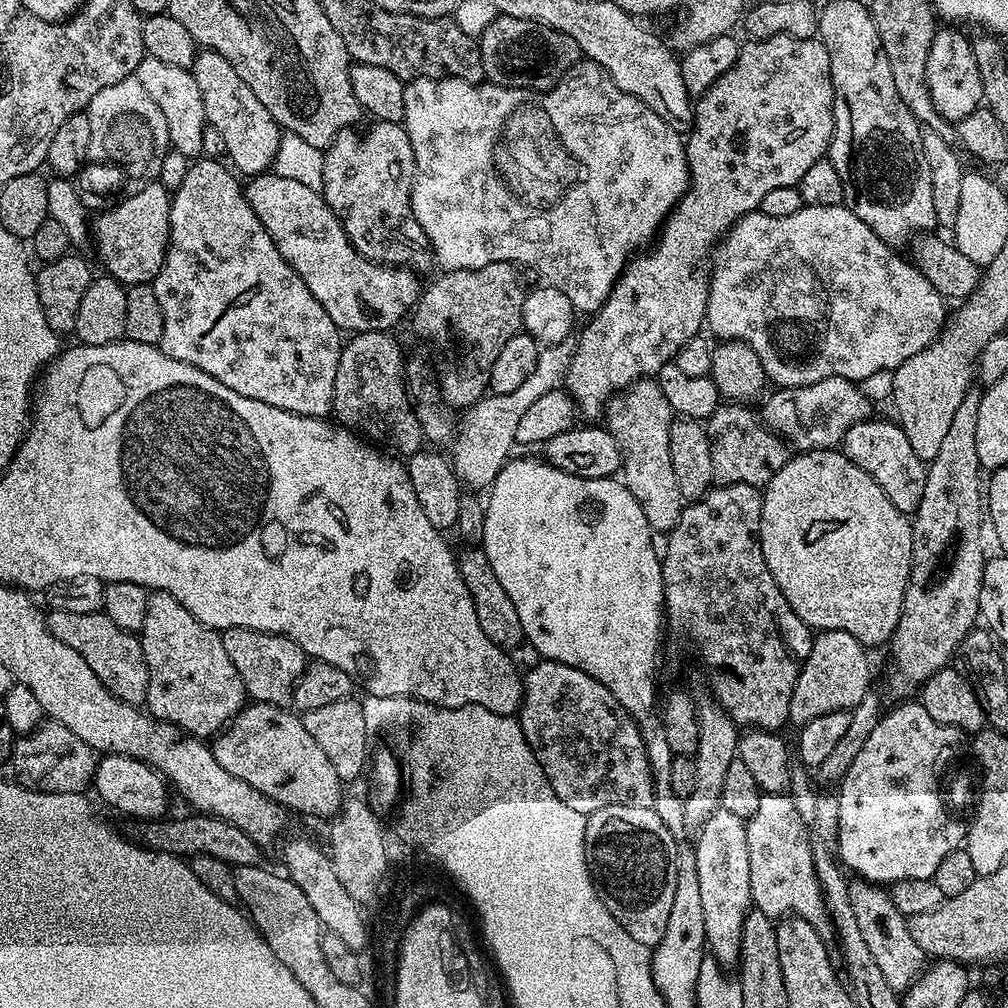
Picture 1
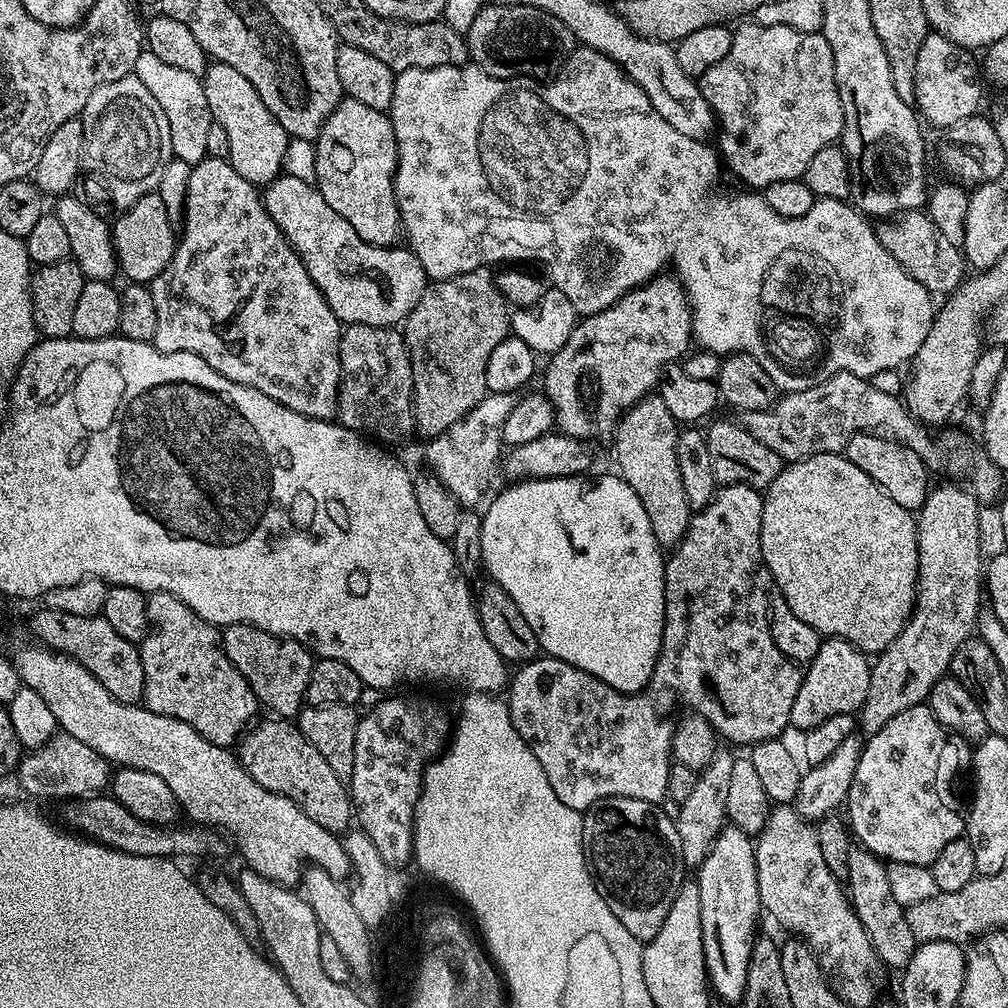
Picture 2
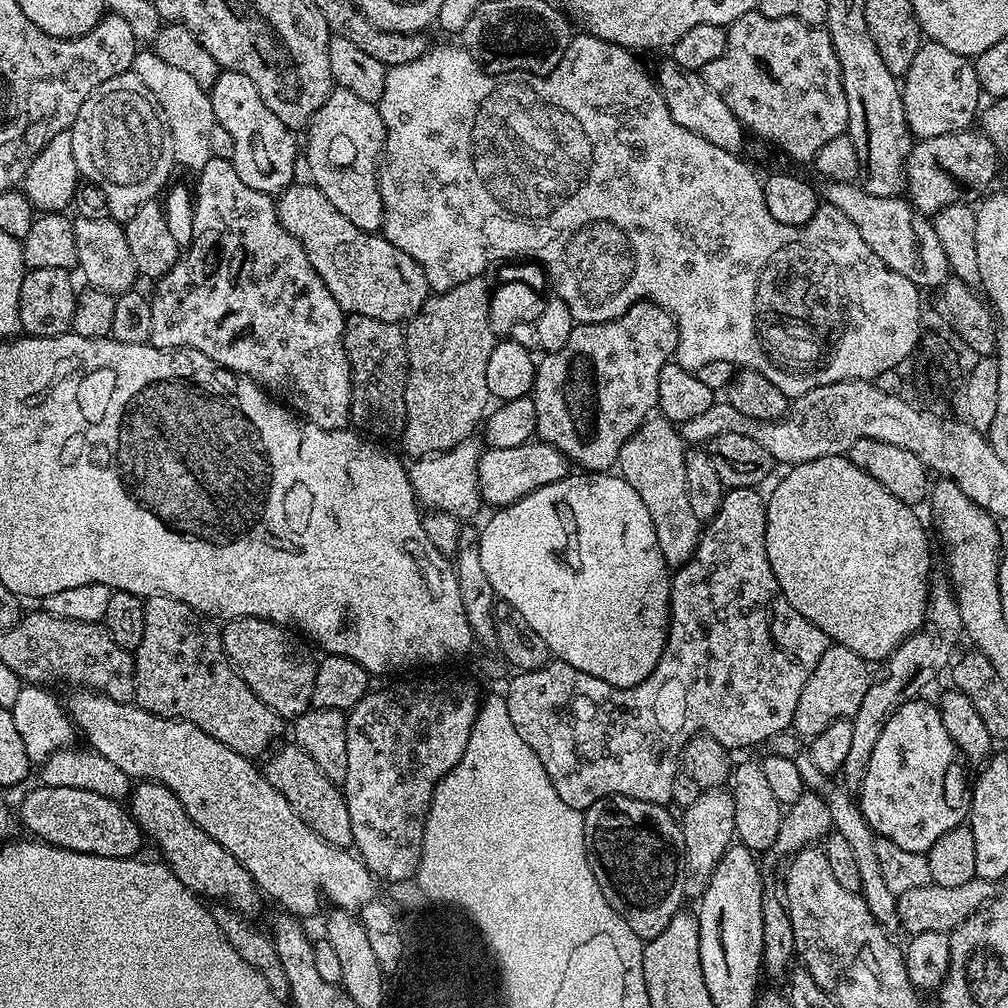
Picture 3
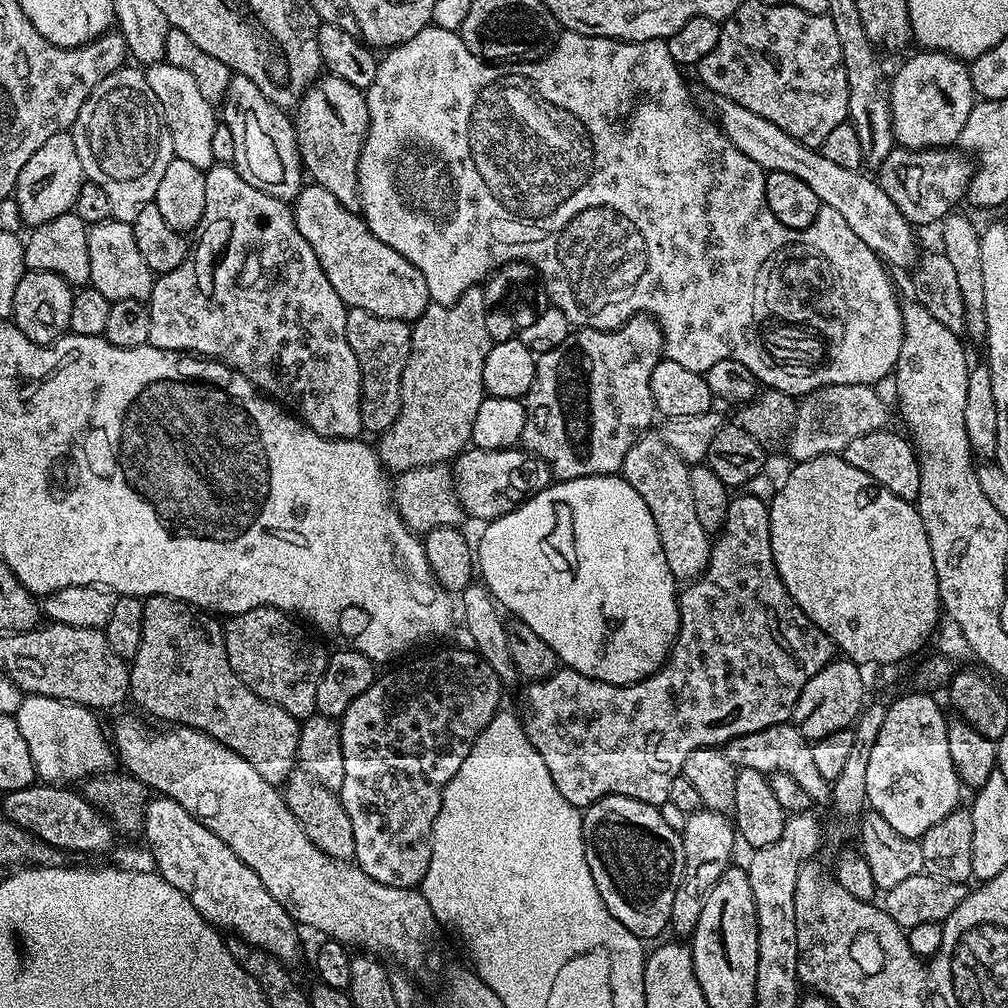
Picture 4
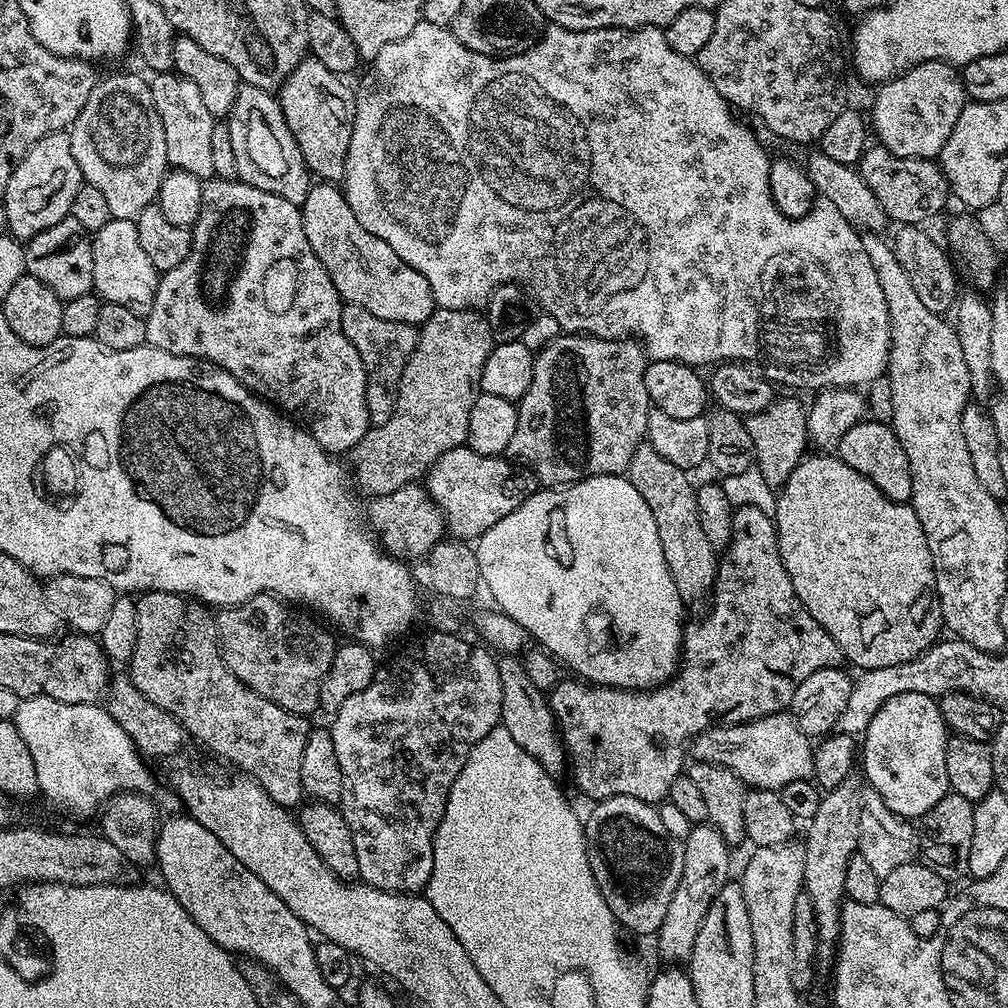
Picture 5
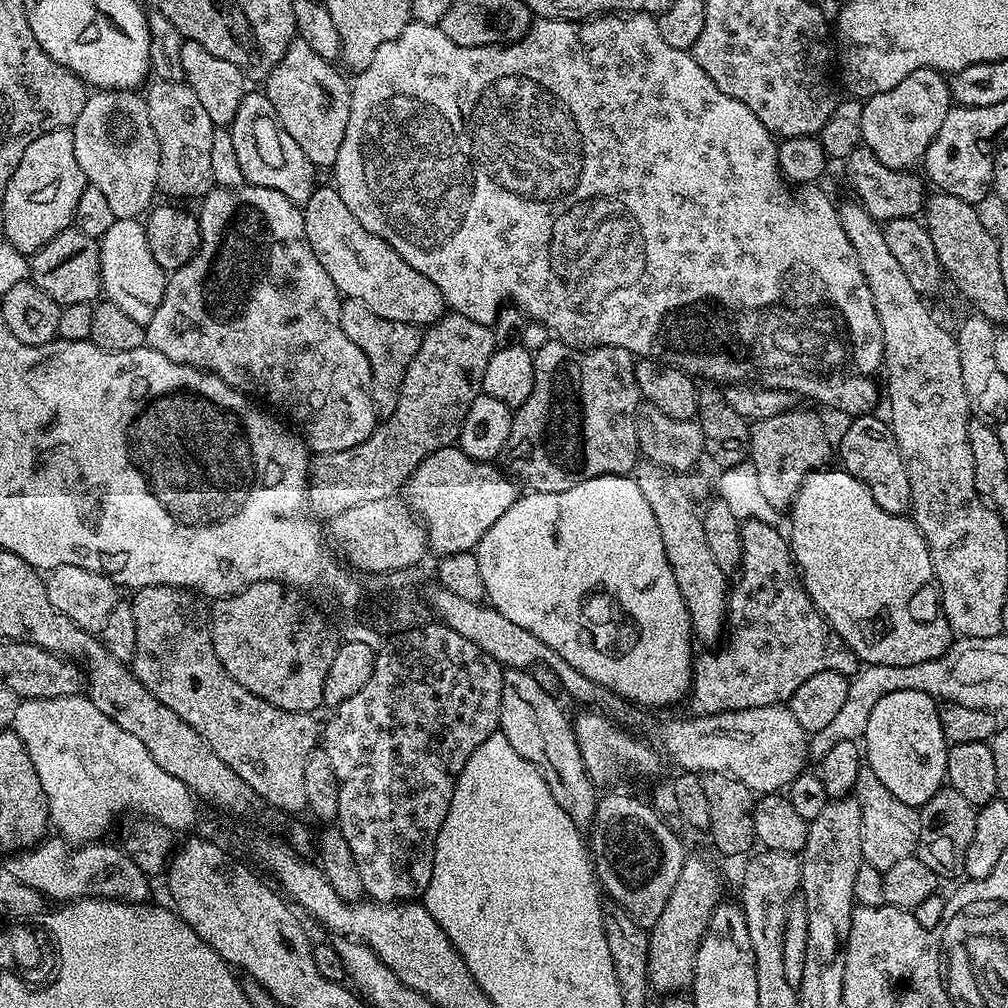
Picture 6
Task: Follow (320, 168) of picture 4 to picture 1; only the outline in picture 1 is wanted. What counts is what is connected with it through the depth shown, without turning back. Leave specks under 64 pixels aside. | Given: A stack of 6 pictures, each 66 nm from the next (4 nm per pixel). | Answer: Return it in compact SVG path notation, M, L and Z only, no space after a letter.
M376 120L369 126L368 132L359 136L356 130L338 133L331 146L323 149L324 154L324 201L340 217L348 241L358 249L367 260L375 260L389 266L408 266L413 262L412 248L428 248L428 239L418 226L412 213L412 178L416 175L414 148L406 134L403 123L395 124L385 120Z

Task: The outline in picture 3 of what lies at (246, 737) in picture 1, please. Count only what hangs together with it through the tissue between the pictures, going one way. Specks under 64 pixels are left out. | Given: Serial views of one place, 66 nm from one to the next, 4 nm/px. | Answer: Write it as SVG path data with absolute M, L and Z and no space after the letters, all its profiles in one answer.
M288 742L285 748L279 748L277 747L263 761L265 764L262 764L264 777L270 782L270 786L274 786L274 790L278 790L282 798L286 798L286 802L290 802L298 818L302 818L302 822L306 822L306 826L310 826L314 834L326 838L326 842L334 846L351 849L353 843L350 810L346 806L346 798L341 785L326 778L326 774L318 770L318 762L314 762L314 758L310 758L310 754L306 754L306 750L302 750L296 743Z

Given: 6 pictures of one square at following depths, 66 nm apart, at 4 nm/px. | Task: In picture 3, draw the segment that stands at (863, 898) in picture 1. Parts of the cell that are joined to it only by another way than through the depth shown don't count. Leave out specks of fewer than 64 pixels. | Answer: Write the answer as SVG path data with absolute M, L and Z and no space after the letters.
M781 734L772 737L770 747L772 747L771 751L777 756L795 758L798 774L802 774L802 782L807 791L817 794L822 793L826 806L830 810L834 831L842 834L842 838L846 838L846 842L850 842L851 848L854 849L854 858L858 858L858 871L862 874L862 886L859 893L864 897L870 914L874 914L876 921L885 930L892 930L892 927L895 929L898 924L896 918L896 896L890 890L890 886L886 886L886 882L882 882L882 866L878 866L878 854L876 853L877 837L874 835L871 826L866 822L866 818L860 812L859 803L853 797L851 800L847 796L847 794L849 795L847 791L844 791L844 793L839 792L836 788L823 789L827 784L830 784L830 778L826 774L822 774L822 770L818 770L818 766L814 766L814 762L810 762L810 758L806 754L801 754L802 744L800 748L799 742L801 743L795 735Z

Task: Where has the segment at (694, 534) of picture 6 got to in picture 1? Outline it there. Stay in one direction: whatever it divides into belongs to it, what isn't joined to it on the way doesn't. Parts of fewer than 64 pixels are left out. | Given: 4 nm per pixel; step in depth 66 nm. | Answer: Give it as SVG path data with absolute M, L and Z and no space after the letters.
M652 378L637 380L628 388L623 388L612 397L606 409L606 427L620 447L622 483L628 487L630 494L634 494L634 498L638 498L642 506L642 514L646 514L646 522L656 534L660 532L667 534L674 526L678 526L678 518L684 513L686 507L682 490L678 490L674 462L670 462L670 426L673 419L674 413L670 402L666 402L666 394L662 394L660 385Z

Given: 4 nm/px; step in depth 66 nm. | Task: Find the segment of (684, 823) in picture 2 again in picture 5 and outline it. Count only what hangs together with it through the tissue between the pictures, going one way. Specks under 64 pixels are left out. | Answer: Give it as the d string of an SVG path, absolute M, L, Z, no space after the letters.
M707 822L689 829L688 837L683 837L682 840L684 845L682 878L678 882L678 890L674 890L674 898L670 898L670 906L666 906L666 918L662 918L662 926L654 937L654 943L664 962L691 960L694 938L698 938L698 930L702 930L702 918L706 918L706 910L710 910L714 894L718 894L718 890L722 890L722 886L730 880L728 876L730 845L724 841L722 834L718 834L716 827Z

